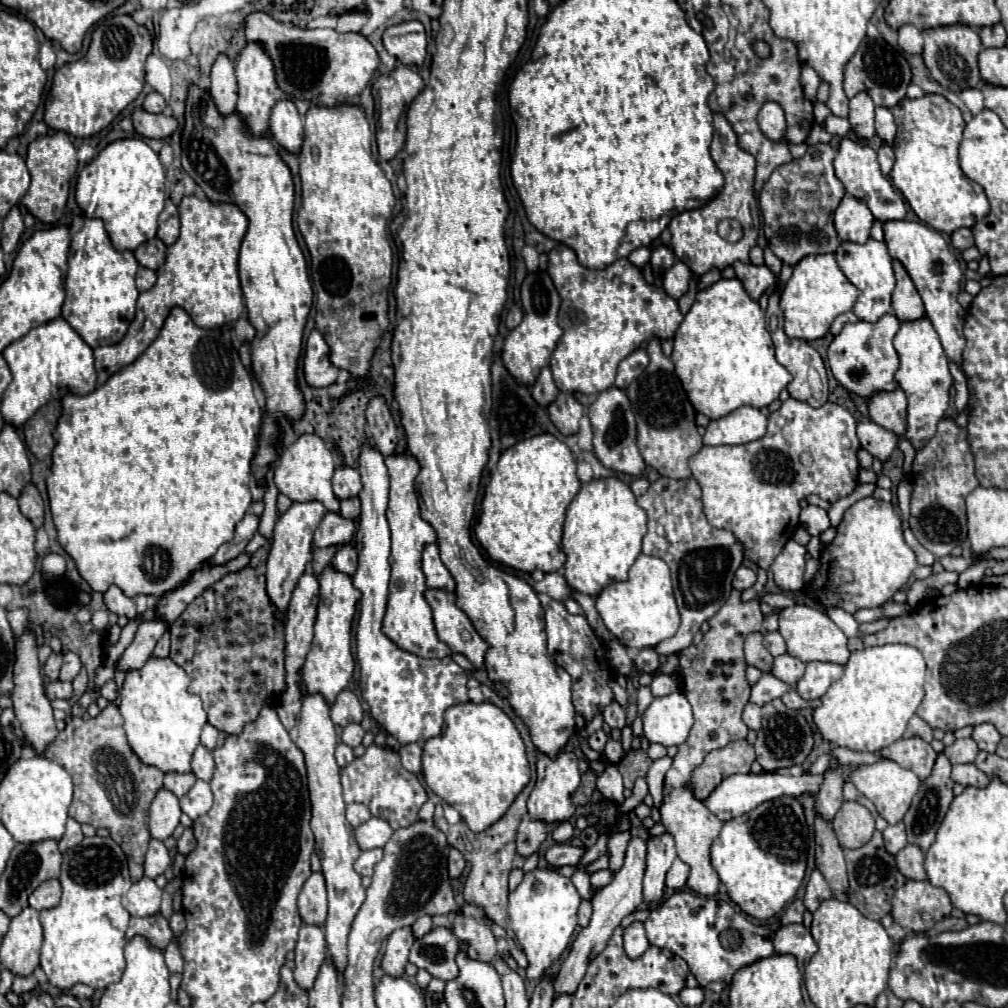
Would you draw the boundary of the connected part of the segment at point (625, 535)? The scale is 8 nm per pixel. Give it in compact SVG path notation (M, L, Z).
M618 478L592 480L588 484L582 484L582 490L574 496L572 504L566 510L566 524L564 524L564 536L562 536L562 550L566 554L564 578L568 586L576 592L598 596L614 580L620 580L620 582L628 580L628 570L640 554L644 536L646 536L646 512L636 504L636 498L630 492L628 484L620 482Z

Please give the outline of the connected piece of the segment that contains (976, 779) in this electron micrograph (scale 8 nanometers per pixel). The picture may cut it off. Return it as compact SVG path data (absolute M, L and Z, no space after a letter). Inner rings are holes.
M956 764L952 768L952 780L956 784L962 784L962 786L976 786L976 788L986 788L990 784L990 778L976 770L974 764Z

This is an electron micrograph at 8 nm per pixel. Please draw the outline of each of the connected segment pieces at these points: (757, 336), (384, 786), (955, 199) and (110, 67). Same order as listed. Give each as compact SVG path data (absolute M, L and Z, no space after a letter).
M722 278L708 290L696 294L696 302L692 304L690 312L684 316L680 328L674 334L674 352L670 358L676 366L676 376L680 378L690 404L696 412L708 416L710 420L718 420L740 406L752 406L758 410L766 408L792 380L786 368L780 366L774 358L774 346L770 332L766 330L764 312L760 310L758 302L748 298L742 282L736 278Z
M376 744L368 746L362 758L356 758L350 766L342 770L342 788L346 804L366 804L370 808L370 814L386 820L392 830L412 826L418 820L418 810L428 800L420 780L400 764L400 756Z
M924 94L918 100L904 98L892 108L898 124L894 140L896 162L890 180L902 192L916 216L934 230L952 234L958 228L972 228L990 210L984 190L968 180L958 164L958 142L966 122L962 112L938 94Z
M108 16L98 22L86 56L56 70L46 100L44 122L52 130L88 138L112 124L144 88L144 62L152 52L152 36L132 16Z

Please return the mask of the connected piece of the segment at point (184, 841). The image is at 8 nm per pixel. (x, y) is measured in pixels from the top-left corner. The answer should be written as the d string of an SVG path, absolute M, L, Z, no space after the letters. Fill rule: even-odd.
M186 828L184 834L178 840L178 852L182 856L188 856L194 850L194 846L196 846L196 842L194 842L194 836L192 836L192 828Z

